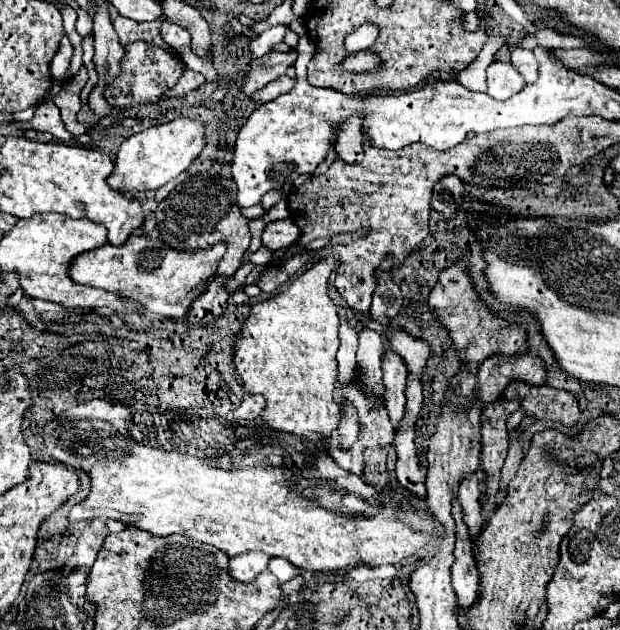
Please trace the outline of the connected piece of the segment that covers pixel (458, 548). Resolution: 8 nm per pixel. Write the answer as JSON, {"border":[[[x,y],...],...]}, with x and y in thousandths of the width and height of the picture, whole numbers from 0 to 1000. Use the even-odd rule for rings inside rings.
{"border":[[[734,794],[731,800],[731,822],[737,832],[737,863],[734,863],[734,895],[727,902],[731,908],[731,937],[737,943],[740,965],[760,965],[766,952],[773,952],[773,905],[766,902],[763,879],[760,879],[760,860],[753,854],[750,829],[744,825],[744,803]]]}

